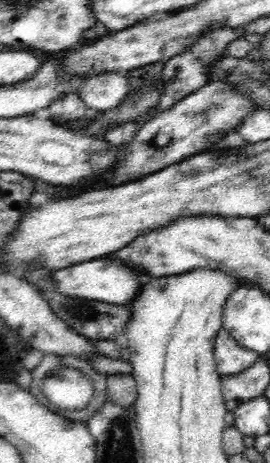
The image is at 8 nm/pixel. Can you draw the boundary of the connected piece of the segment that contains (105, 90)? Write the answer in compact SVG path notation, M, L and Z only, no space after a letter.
M105 72L85 81L77 94L88 111L96 114L119 106L129 91L130 85L123 73Z

